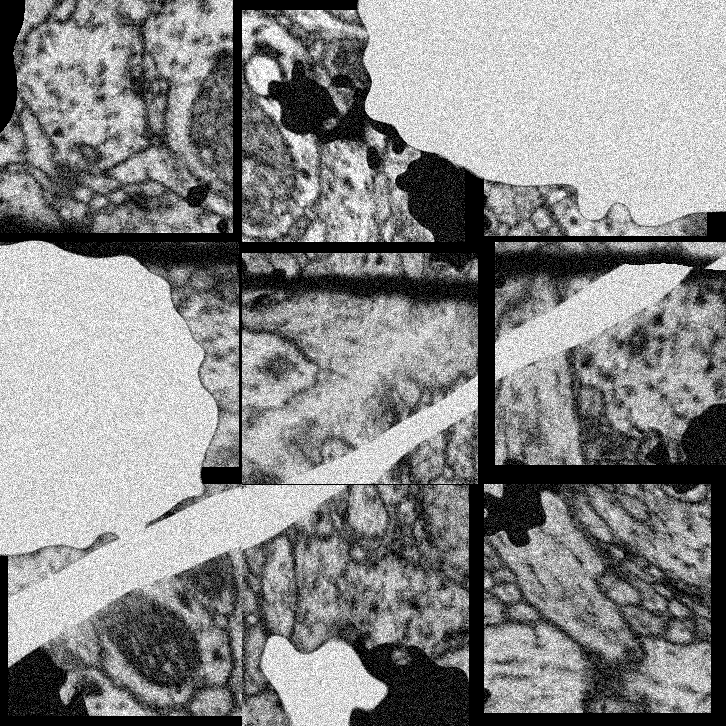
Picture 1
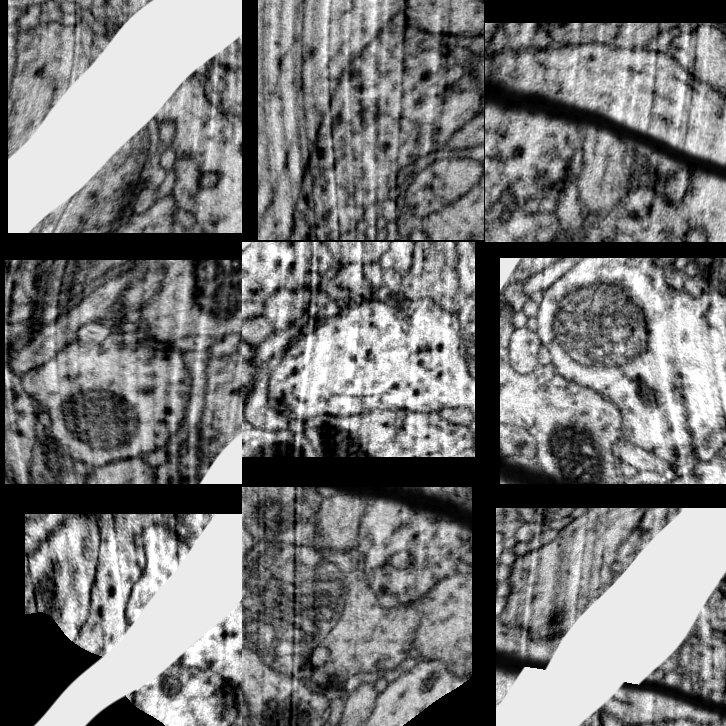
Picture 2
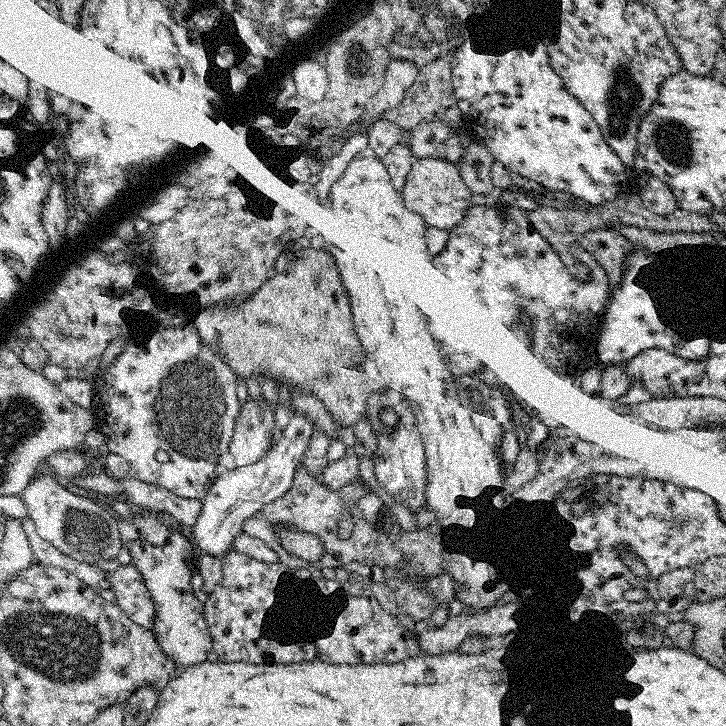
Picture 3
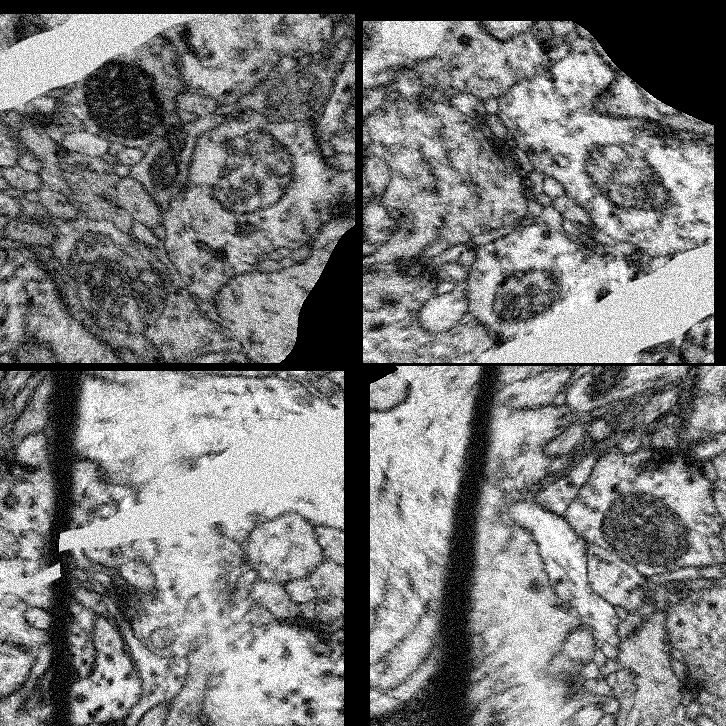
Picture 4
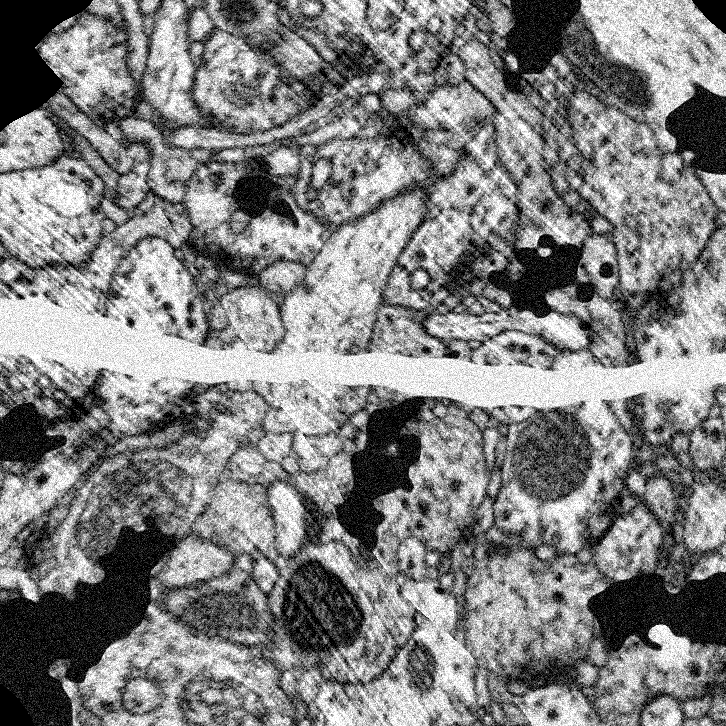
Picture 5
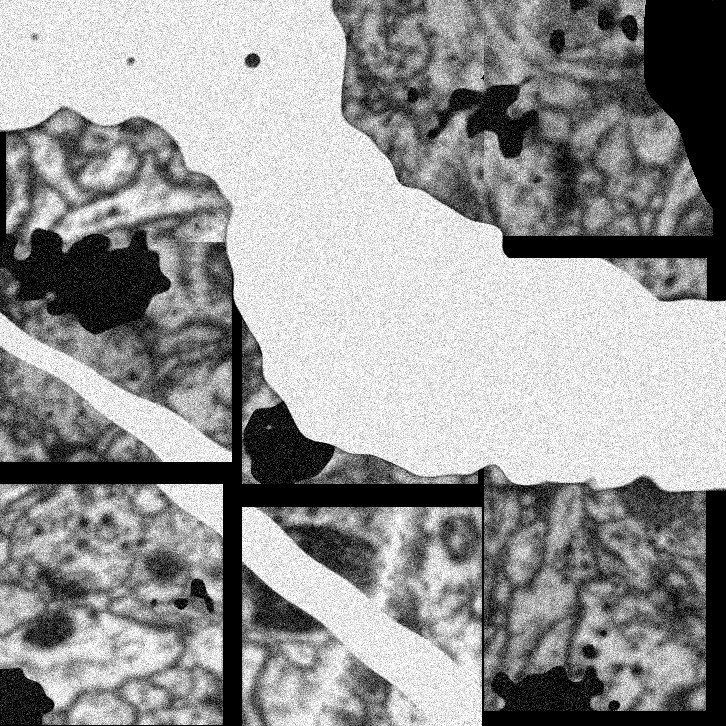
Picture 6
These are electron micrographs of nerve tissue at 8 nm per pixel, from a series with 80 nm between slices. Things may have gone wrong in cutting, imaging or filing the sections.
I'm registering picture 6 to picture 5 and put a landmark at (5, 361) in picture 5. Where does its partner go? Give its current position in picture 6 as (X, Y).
(541, 225)

